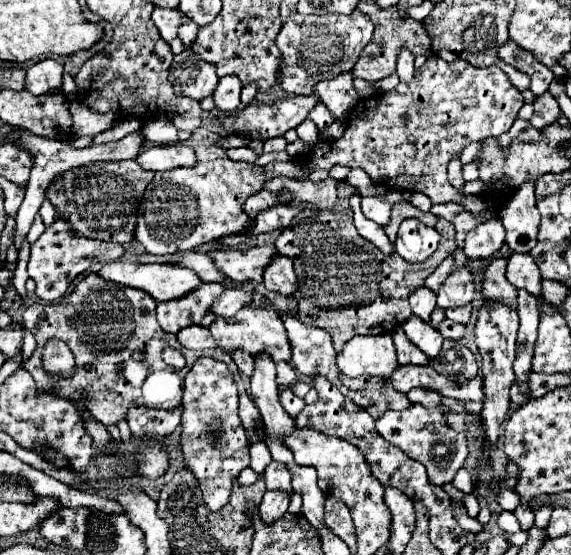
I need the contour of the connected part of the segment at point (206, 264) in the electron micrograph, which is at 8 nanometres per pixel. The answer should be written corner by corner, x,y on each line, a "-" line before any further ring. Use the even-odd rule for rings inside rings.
196,250
182,252
182,256
178,258
178,266
194,270
202,282
222,282
226,288
232,286
232,284
226,282
224,276
216,270
216,266
214,266
212,260
208,258
208,254
202,254
202,252
196,252

